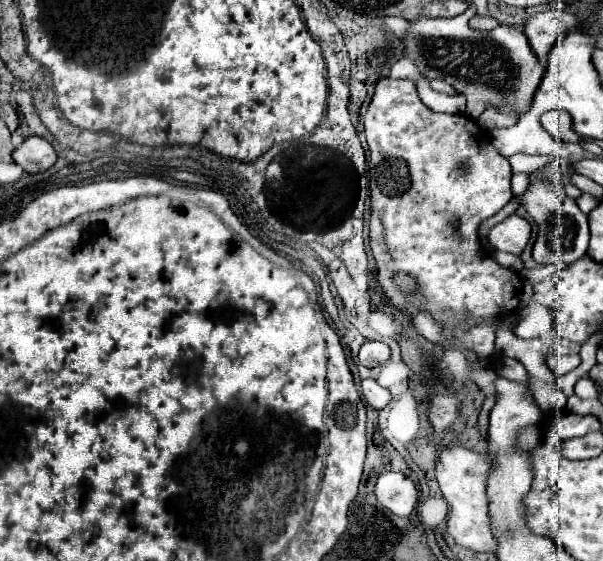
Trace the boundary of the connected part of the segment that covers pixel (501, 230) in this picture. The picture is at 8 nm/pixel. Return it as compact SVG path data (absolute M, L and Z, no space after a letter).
M516 213L498 223L496 227L492 227L488 233L488 241L496 251L506 251L514 255L522 255L528 239L530 239L530 223Z

